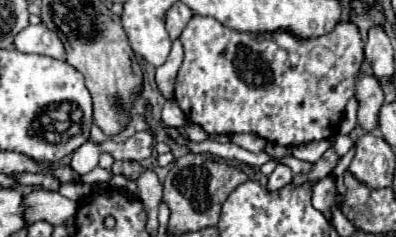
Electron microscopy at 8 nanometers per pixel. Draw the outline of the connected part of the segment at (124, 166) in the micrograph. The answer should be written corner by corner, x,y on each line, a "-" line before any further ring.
115,161
113,163
113,167
111,167
111,171
115,175
125,175
127,179
131,179
131,181
137,181
137,177
145,171
143,169
143,165
141,163
137,163
136,161

